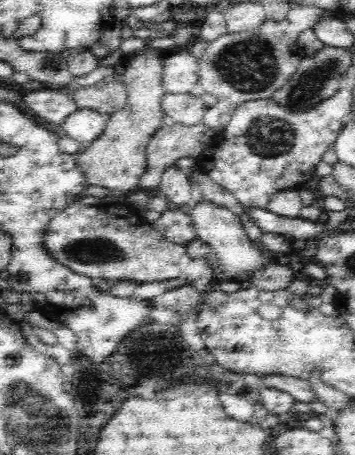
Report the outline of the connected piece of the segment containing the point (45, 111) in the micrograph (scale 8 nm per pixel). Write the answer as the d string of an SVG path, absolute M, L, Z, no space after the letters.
M41 89L40 91L31 91L22 95L25 108L38 116L45 122L59 125L75 111L75 101L72 95Z

